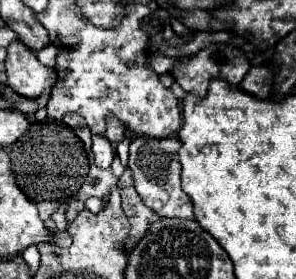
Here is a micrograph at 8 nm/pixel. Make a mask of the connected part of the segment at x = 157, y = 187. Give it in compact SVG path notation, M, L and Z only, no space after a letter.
M134 137L130 143L128 167L134 177L134 187L142 201L156 211L160 217L178 217L194 221L194 205L190 197L180 187L180 161L178 161L180 141L176 137Z

